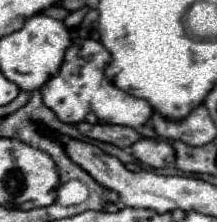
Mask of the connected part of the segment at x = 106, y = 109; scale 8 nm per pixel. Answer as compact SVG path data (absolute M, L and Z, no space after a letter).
M75 39L65 53L59 75L49 79L41 87L43 103L55 111L63 123L113 123L125 127L141 127L153 113L153 107L145 99L137 99L105 77L105 65L111 61L109 51L91 39Z

